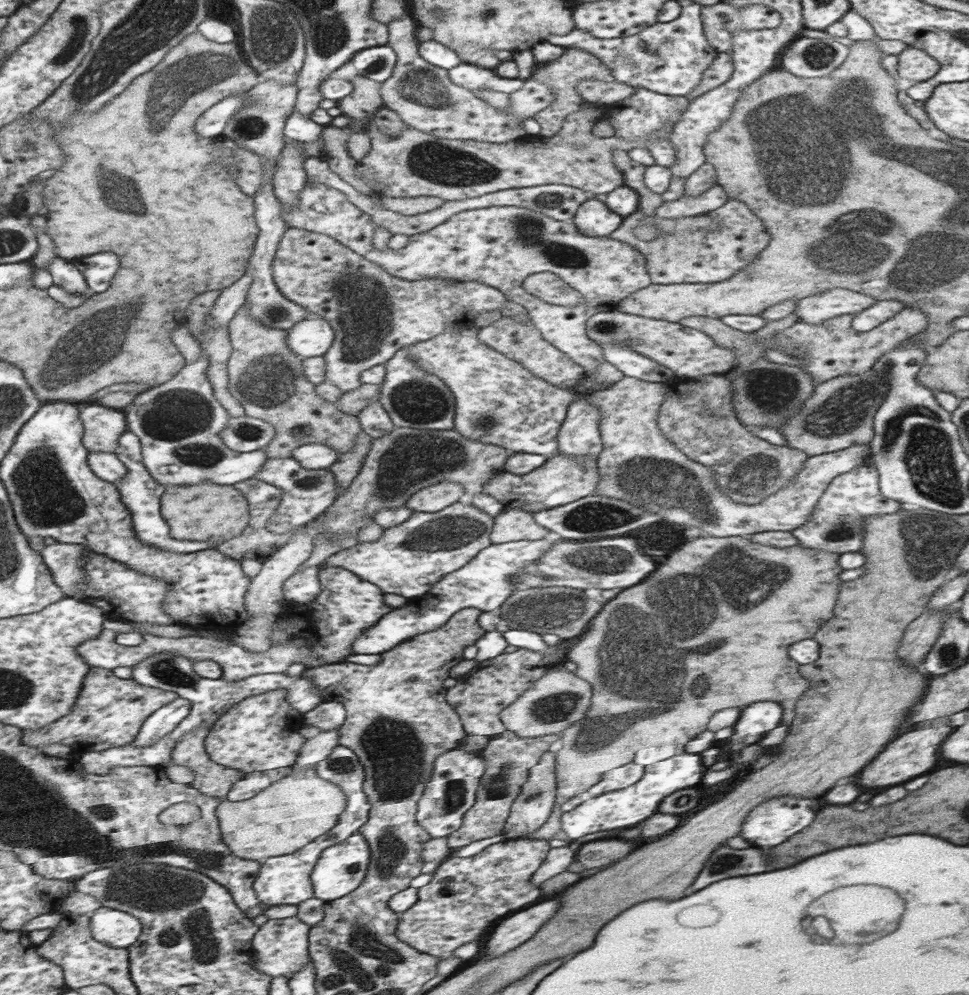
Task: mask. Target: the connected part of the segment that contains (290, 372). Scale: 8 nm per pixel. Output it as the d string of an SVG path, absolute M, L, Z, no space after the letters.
M245 305L231 322L231 336L234 346L234 354L229 365L230 380L232 381L232 392L240 398L246 408L247 414L258 419L263 419L277 429L277 438L264 450L268 452L270 459L291 458L294 450L304 444L326 444L340 452L340 458L350 452L354 447L359 435L364 432L357 415L345 414L335 404L325 400L318 393L318 385L308 380L304 372L306 358L298 356L288 346L288 330L272 328L264 325L256 319L250 311L250 305Z

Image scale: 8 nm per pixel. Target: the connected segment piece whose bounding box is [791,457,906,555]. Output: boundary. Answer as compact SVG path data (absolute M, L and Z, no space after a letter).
M870 457L862 467L836 476L820 496L816 508L801 528L791 534L798 539L798 546L826 550L836 554L859 552L862 548L864 519L874 515L889 515L904 508L900 502L882 496L878 472L872 467Z

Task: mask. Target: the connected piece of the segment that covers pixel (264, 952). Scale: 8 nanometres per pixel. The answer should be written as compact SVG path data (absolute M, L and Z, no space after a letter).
M299 916L286 919L270 919L264 923L262 930L254 940L254 966L265 976L272 978L294 978L298 972L302 972L313 957L311 956L311 935L314 928L302 921Z

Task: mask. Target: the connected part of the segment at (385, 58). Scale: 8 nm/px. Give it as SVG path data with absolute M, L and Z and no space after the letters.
M386 44L366 48L365 51L358 52L351 61L358 75L383 83L393 75L397 55L391 46Z

